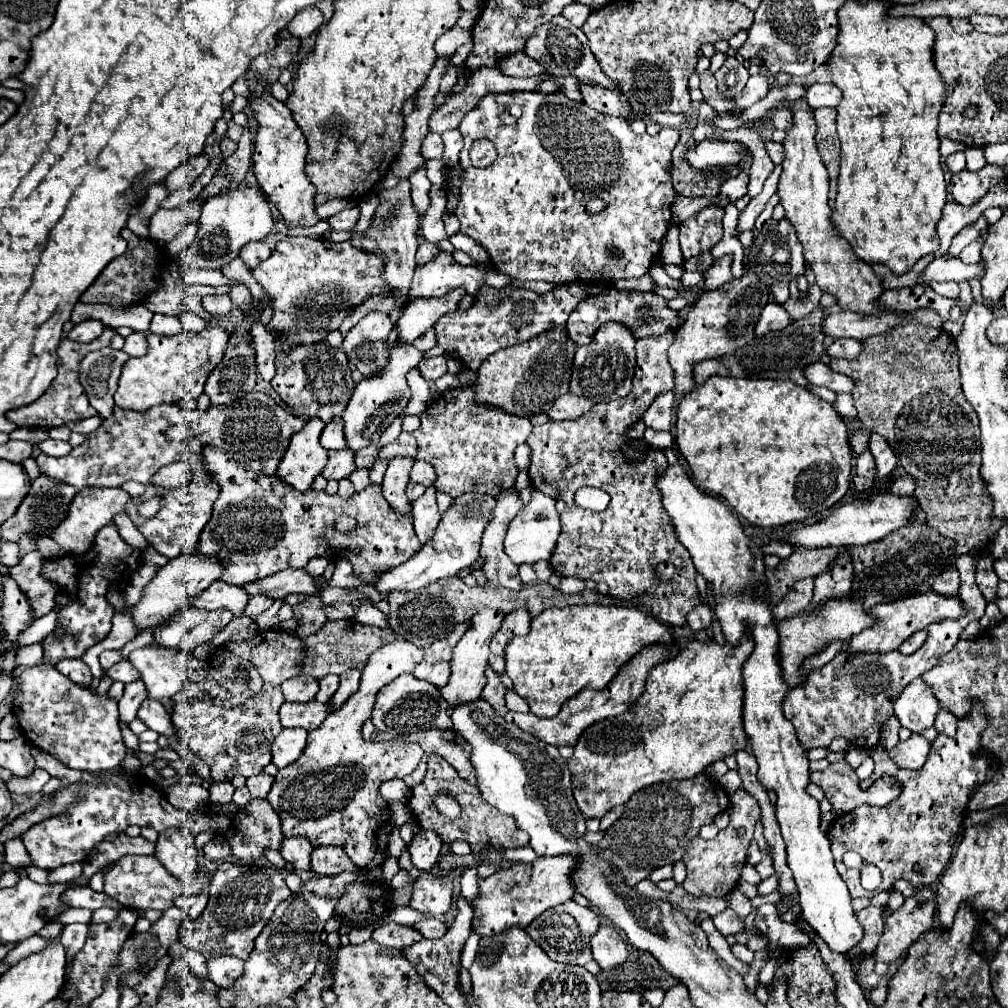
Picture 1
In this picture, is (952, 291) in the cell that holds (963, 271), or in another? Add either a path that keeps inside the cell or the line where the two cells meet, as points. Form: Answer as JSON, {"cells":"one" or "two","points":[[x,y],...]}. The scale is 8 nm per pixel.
{"cells":"two","points":[[927,284],[934,281],[953,281],[958,283]]}

